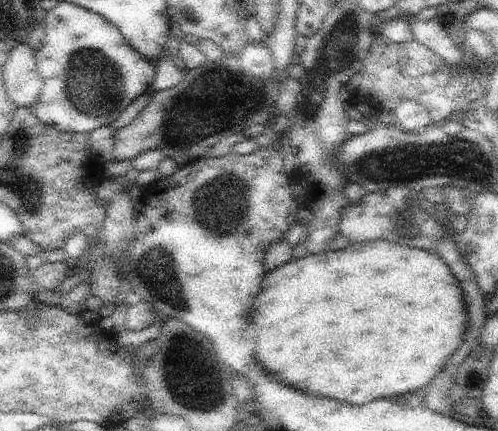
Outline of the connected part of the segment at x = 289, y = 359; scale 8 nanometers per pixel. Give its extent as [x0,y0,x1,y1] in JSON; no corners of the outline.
[249,239,469,406]

